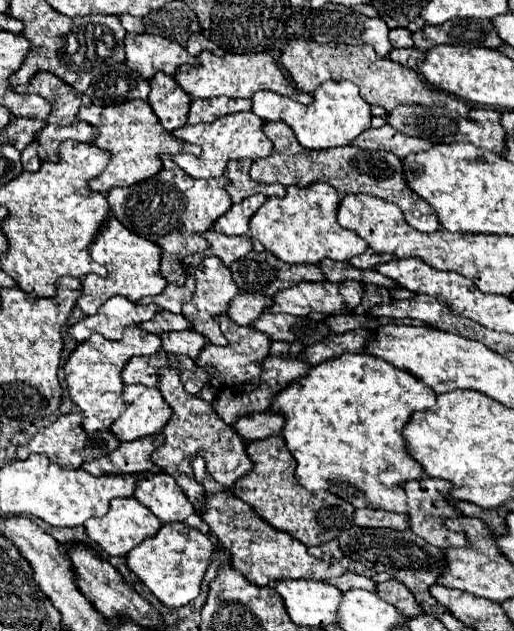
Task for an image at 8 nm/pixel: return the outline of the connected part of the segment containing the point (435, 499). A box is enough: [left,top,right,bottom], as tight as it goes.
[403,477,465,549]

